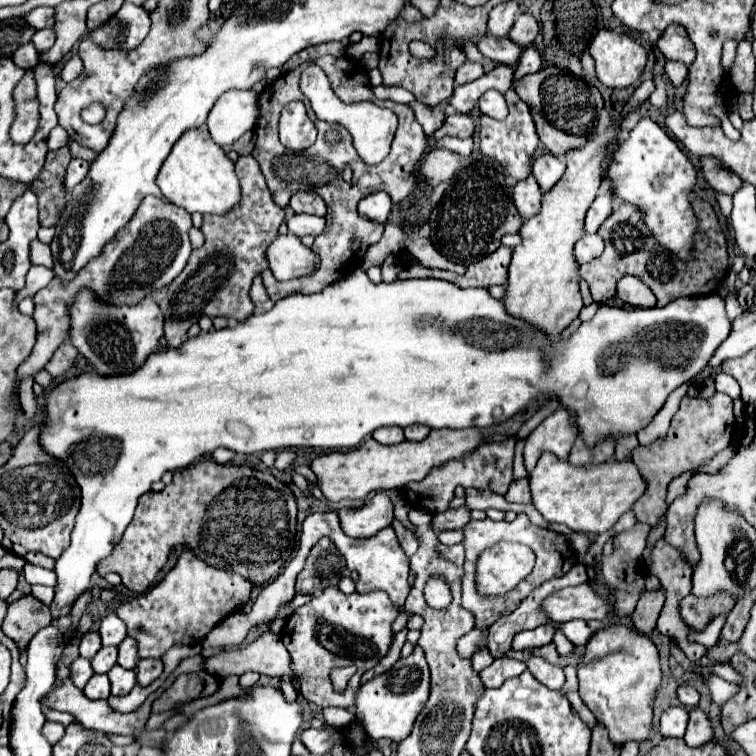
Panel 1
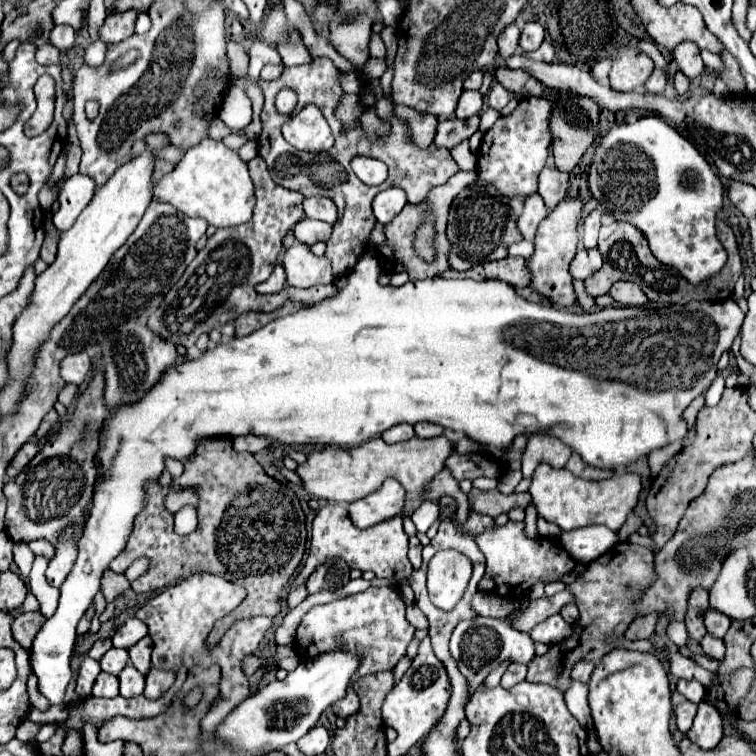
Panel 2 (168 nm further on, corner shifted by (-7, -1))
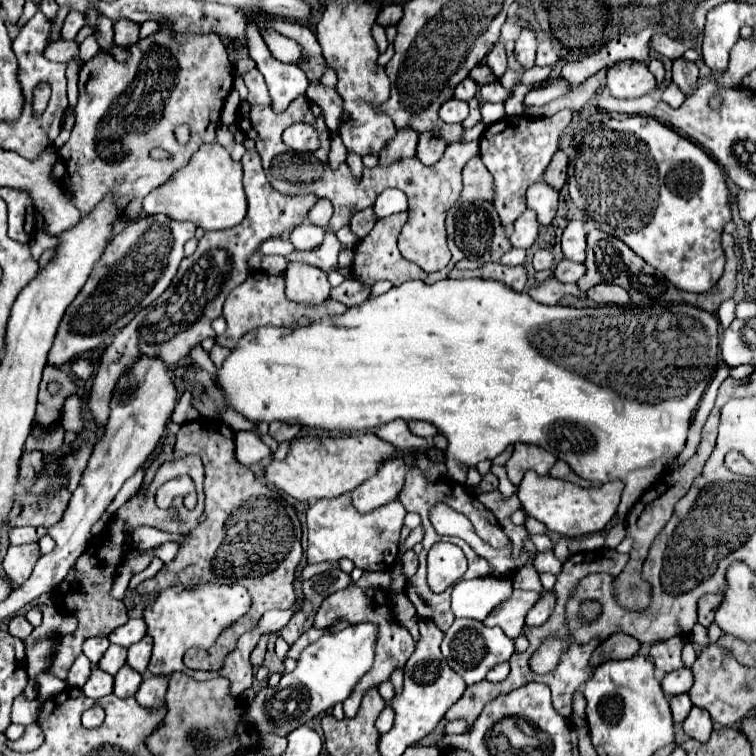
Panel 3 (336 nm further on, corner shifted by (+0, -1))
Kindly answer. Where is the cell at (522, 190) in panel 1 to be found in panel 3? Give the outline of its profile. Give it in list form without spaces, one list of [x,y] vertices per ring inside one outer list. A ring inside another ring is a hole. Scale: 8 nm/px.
[[[526,209],[520,219],[514,221],[514,233],[510,237],[510,243],[514,247],[524,247],[528,249],[534,239],[538,237],[538,219],[536,219],[536,213],[532,209]]]

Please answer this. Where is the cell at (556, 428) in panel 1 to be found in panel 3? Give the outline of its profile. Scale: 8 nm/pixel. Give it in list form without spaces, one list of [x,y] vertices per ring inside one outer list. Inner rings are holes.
[[[516,443],[514,453],[506,463],[508,479],[518,487],[528,469],[536,471],[538,475],[548,475],[548,471],[552,469],[554,463],[556,463],[556,455],[546,451],[544,447],[536,447],[536,445],[528,445],[528,443]]]

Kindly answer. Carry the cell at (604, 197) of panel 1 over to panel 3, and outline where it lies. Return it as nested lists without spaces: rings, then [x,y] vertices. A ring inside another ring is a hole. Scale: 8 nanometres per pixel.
[[[574,219],[568,223],[562,235],[562,251],[566,259],[582,263],[586,259],[586,229],[584,219]]]

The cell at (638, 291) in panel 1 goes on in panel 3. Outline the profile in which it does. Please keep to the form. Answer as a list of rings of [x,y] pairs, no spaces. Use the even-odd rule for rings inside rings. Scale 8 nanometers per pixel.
[[[600,283],[588,291],[588,299],[600,305],[626,305],[630,303],[628,291],[612,283]]]

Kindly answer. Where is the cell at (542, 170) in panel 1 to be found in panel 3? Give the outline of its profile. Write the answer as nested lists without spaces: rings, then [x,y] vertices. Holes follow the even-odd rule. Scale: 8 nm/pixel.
[[[538,181],[532,187],[528,187],[526,199],[528,199],[528,207],[536,211],[538,223],[550,225],[558,207],[558,191],[554,187],[548,187],[548,183]]]

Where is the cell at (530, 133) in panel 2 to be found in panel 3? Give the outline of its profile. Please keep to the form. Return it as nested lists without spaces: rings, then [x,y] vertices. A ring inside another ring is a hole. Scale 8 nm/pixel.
[[[564,109],[556,115],[540,119],[530,119],[528,115],[504,117],[484,131],[480,139],[480,157],[494,177],[494,207],[502,219],[502,225],[514,223],[524,213],[526,189],[544,175],[552,155],[558,151],[558,139],[570,121],[572,111]]]

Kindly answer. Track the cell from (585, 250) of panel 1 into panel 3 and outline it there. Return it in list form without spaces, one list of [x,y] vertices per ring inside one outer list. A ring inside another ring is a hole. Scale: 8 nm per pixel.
[[[562,259],[554,269],[554,277],[560,283],[576,283],[584,275],[586,275],[586,265],[584,263],[574,263],[570,259]]]

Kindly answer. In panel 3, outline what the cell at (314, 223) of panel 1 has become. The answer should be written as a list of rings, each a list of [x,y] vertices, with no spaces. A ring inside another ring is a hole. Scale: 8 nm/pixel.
[[[304,223],[304,225],[298,225],[292,233],[290,233],[290,241],[296,249],[302,249],[302,251],[310,251],[310,249],[316,249],[320,247],[322,239],[324,239],[324,229],[322,227],[316,227],[316,225],[310,225],[310,223]]]

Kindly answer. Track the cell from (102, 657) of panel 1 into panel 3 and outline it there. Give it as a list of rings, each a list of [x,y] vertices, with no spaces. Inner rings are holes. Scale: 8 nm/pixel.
[[[110,645],[108,651],[98,661],[98,667],[110,675],[116,675],[118,669],[126,663],[126,649],[120,645]]]

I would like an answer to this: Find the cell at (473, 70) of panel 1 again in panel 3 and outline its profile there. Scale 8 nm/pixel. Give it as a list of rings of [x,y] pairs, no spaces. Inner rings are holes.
[[[468,77],[468,79],[464,79],[464,81],[456,87],[454,97],[456,97],[456,99],[464,99],[464,101],[468,101],[468,99],[472,99],[472,97],[476,95],[476,91],[478,91],[478,85],[472,83],[472,79]]]

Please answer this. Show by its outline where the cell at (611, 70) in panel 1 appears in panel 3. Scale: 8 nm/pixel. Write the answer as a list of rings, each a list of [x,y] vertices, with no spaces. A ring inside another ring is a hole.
[[[618,61],[606,71],[606,85],[610,93],[618,99],[642,97],[656,89],[654,75],[648,71],[648,65],[642,61]]]

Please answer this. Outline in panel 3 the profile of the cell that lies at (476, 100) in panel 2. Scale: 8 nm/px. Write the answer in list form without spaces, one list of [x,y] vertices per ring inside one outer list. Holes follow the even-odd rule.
[[[450,99],[440,107],[440,117],[446,123],[462,123],[468,117],[468,103],[460,99]]]

